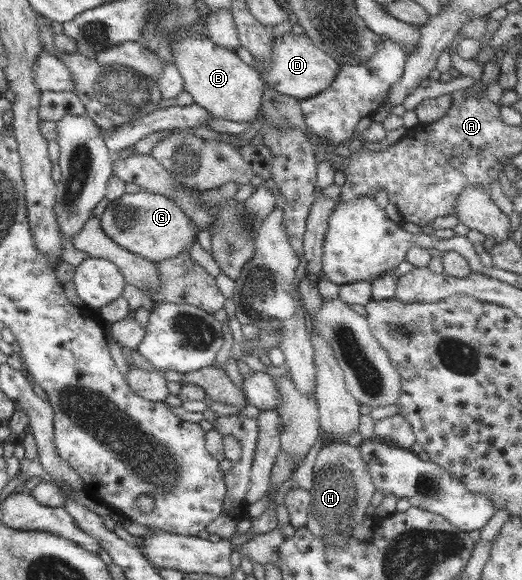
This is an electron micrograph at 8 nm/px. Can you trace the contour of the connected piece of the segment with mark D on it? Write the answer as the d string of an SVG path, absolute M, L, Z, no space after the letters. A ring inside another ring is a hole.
M287 32L280 37L272 38L271 43L270 61L257 62L253 67L260 72L260 80L264 80L265 87L269 87L272 91L301 100L316 95L336 79L340 64L335 61L334 57L323 52L321 48L316 48L304 34L294 35L294 33Z

